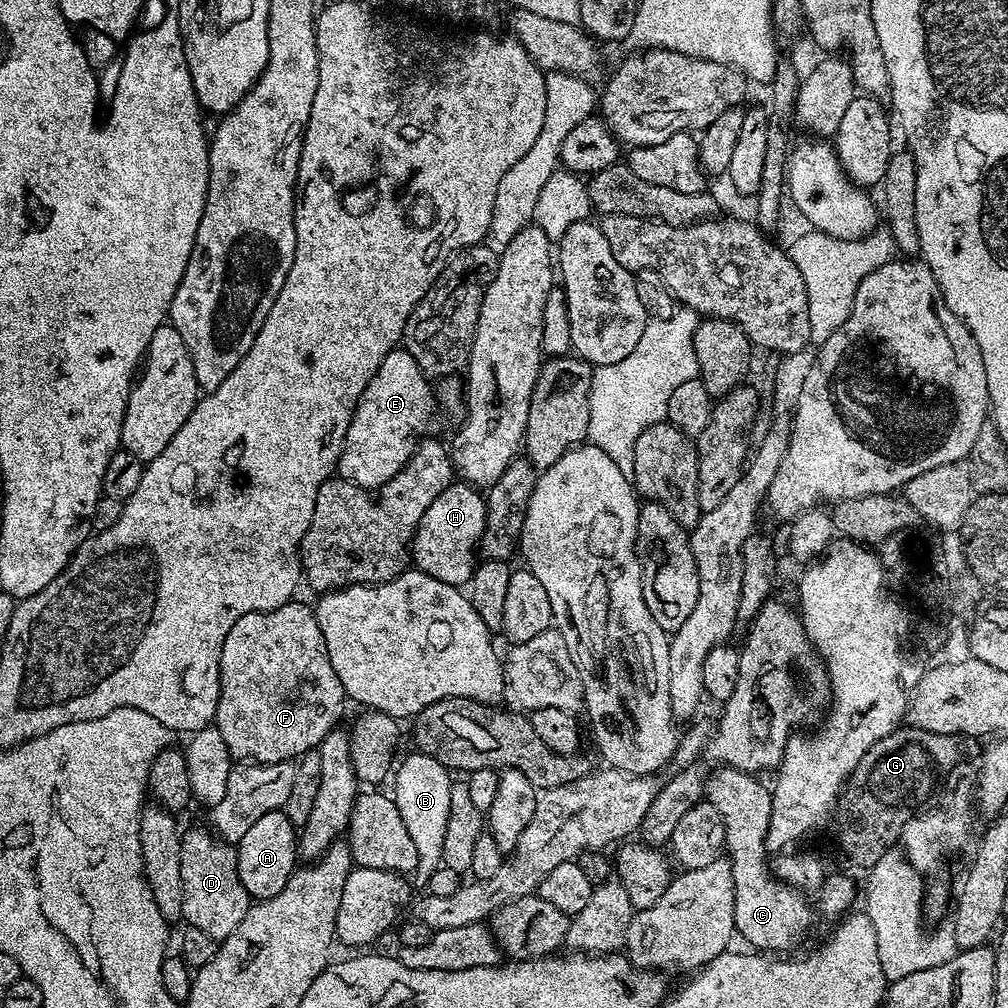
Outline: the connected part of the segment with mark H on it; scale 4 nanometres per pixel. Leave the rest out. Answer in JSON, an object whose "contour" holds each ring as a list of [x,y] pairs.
{"contour":[[[454,482],[442,490],[442,494],[430,502],[430,510],[422,514],[422,522],[418,522],[418,530],[412,539],[410,560],[415,571],[430,574],[430,578],[438,578],[438,582],[467,585],[478,560],[486,514],[484,502],[485,497],[471,484]]]}

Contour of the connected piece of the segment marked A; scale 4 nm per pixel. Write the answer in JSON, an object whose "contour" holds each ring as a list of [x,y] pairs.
{"contour":[[[281,810],[258,818],[236,846],[236,865],[239,877],[249,897],[254,900],[269,900],[281,892],[295,872],[298,862],[298,834],[295,825]]]}

